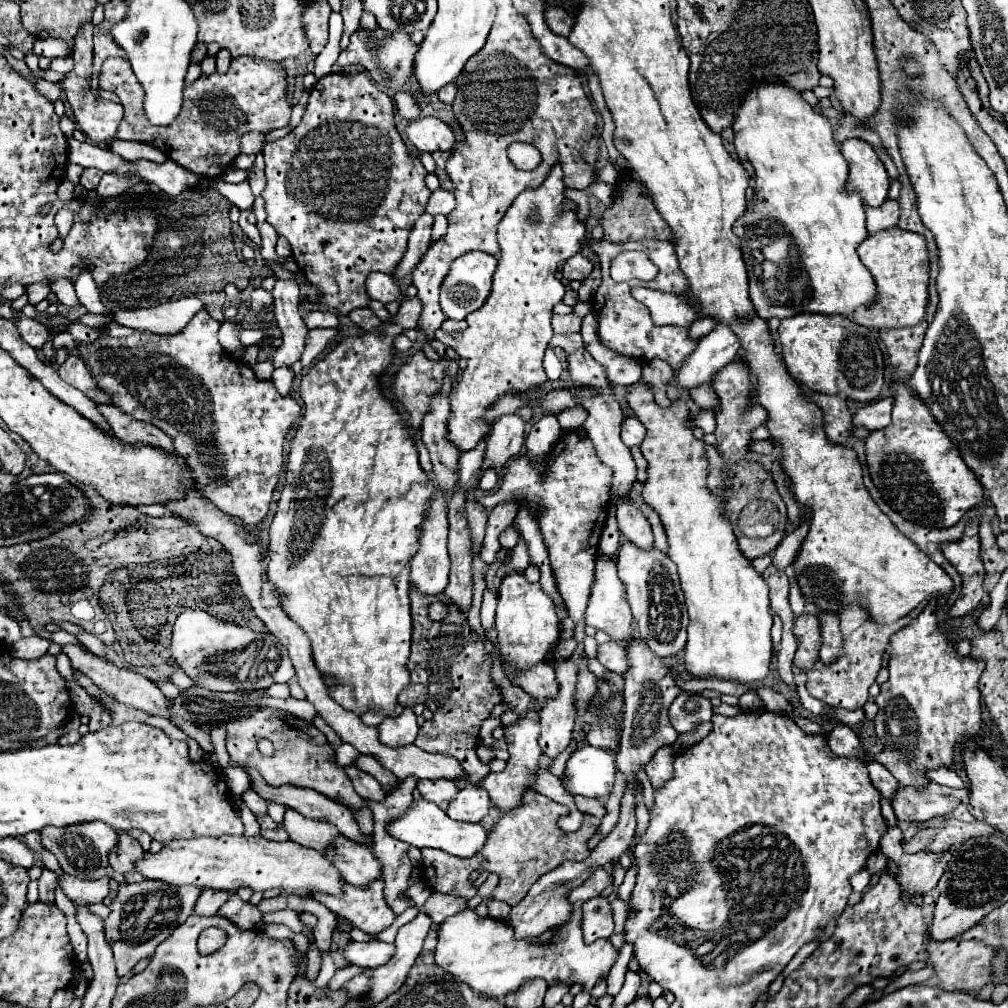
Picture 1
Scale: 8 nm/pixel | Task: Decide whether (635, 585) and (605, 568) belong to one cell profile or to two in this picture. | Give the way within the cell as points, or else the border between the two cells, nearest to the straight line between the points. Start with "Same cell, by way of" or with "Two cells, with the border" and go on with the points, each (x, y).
Two cells, with the border (616, 559), (617, 574), (619, 580), (624, 584), (625, 600), (627, 600), (629, 608), (632, 610), (632, 615), (637, 625), (638, 637)

